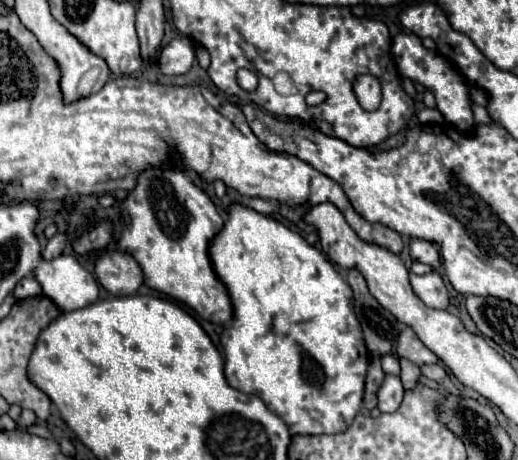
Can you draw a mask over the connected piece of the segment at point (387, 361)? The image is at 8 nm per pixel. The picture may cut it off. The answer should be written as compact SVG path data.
M386 354L384 358L382 358L382 370L386 372L386 374L400 374L400 362L398 362L398 358L396 356L392 356L392 354Z

